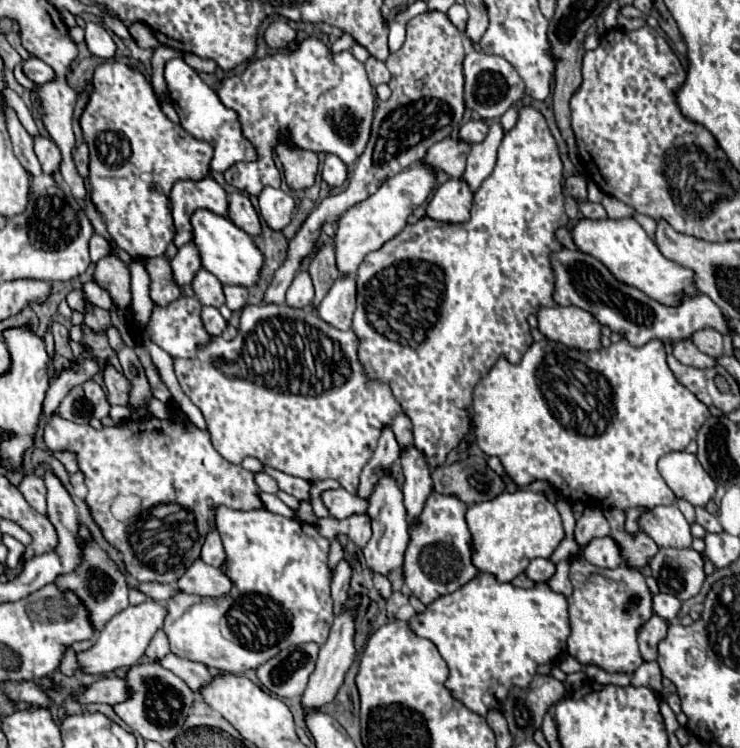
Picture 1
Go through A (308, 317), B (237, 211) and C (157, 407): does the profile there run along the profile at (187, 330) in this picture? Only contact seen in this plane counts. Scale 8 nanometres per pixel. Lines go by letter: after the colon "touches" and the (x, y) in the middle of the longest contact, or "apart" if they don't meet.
A: touches (196, 350)
B: apart
C: apart

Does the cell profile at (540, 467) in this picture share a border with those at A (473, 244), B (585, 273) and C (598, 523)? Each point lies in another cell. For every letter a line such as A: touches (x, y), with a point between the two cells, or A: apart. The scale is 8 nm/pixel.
A: touches (493, 365)
B: touches (644, 344)
C: touches (596, 508)

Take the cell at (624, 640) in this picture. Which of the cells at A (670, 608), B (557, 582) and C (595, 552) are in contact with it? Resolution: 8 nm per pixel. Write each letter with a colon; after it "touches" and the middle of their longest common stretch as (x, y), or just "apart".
A: touches (652, 604)
B: touches (570, 580)
C: touches (600, 566)

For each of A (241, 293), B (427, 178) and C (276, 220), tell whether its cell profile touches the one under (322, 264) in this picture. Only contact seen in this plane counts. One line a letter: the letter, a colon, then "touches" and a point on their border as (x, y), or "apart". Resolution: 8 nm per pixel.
A: apart
B: touches (334, 261)
C: apart

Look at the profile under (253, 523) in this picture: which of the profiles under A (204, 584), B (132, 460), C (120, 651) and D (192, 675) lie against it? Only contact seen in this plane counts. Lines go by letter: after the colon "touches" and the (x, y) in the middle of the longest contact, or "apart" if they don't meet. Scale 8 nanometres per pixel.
A: touches (210, 597)
B: touches (232, 507)
C: touches (165, 615)
D: touches (193, 660)

